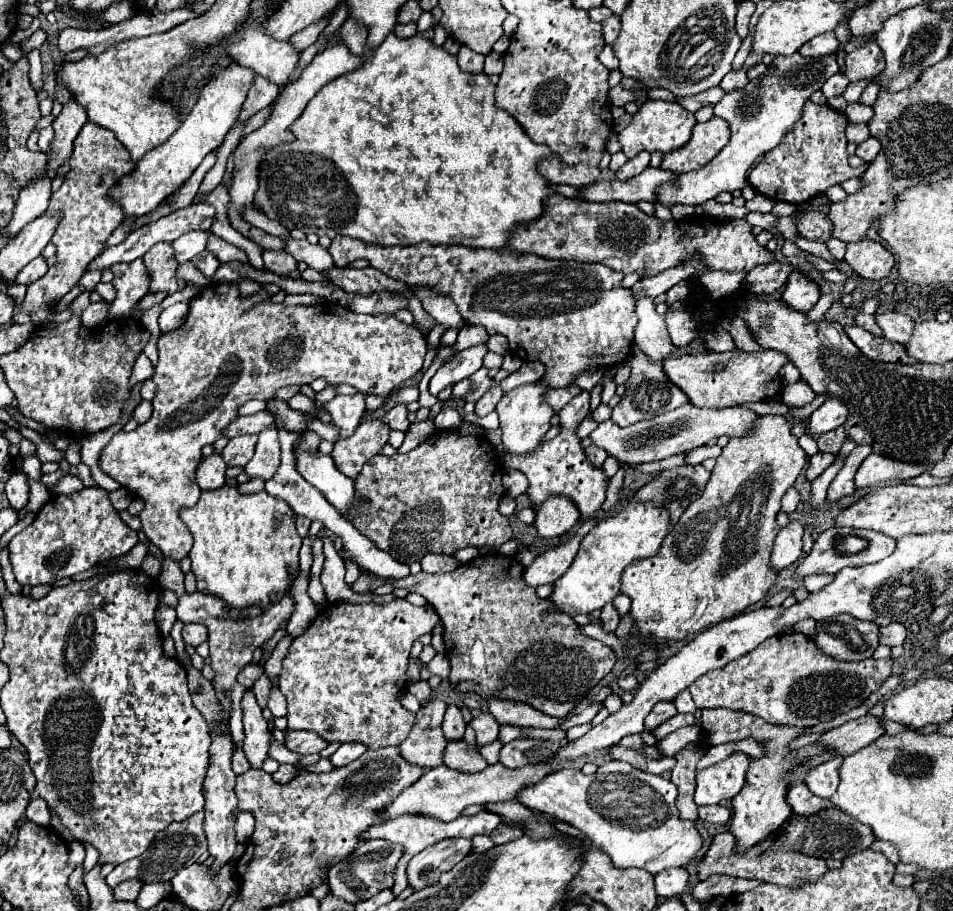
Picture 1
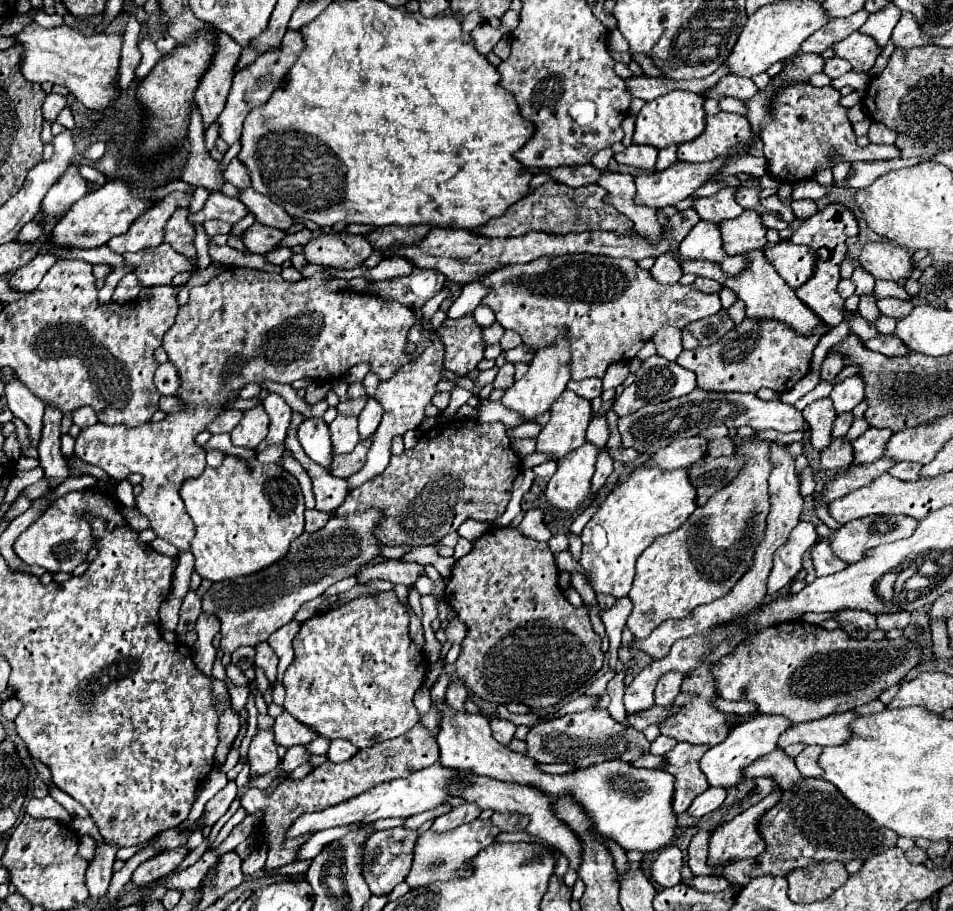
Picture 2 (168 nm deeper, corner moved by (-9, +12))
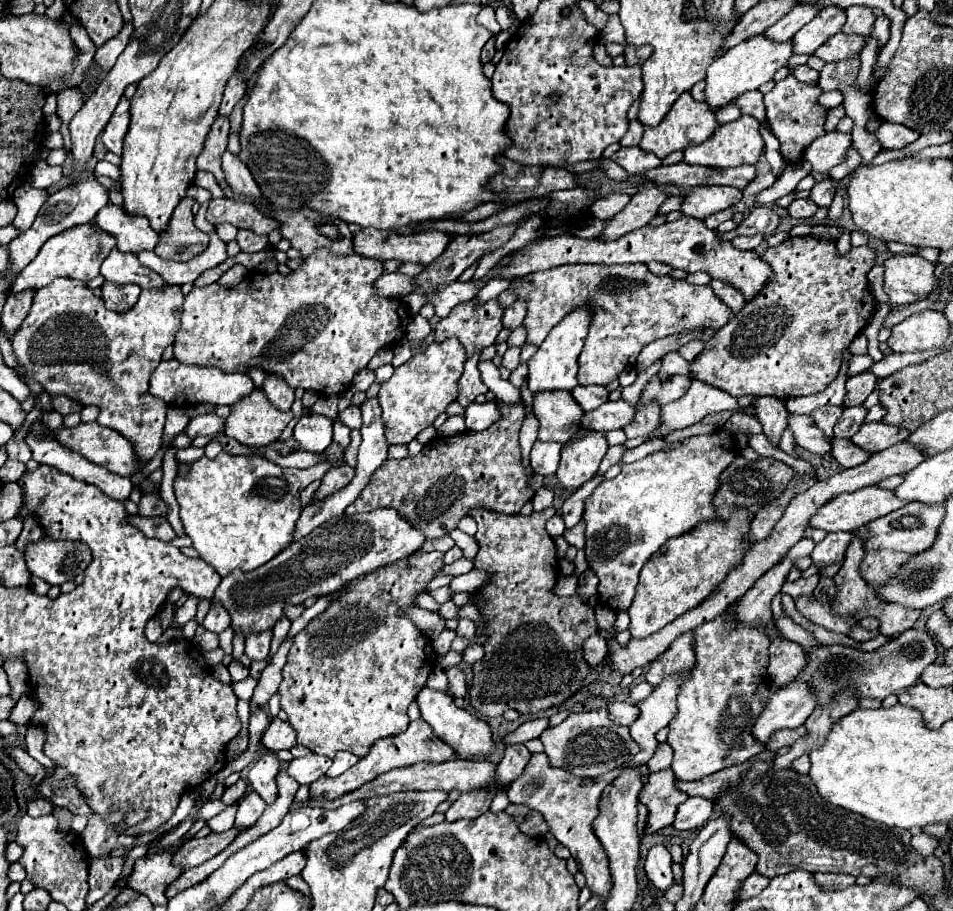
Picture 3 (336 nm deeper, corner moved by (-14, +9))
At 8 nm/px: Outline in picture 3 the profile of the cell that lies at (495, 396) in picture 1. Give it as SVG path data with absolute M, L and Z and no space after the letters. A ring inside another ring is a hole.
M508 347L508 351L502 357L502 365L508 367L510 371L514 371L520 363L520 347Z

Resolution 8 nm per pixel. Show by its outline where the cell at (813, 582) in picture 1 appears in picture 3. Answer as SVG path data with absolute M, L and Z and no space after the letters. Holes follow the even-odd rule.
M836 531L836 533L828 533L824 541L820 541L814 551L812 551L812 561L822 569L828 563L840 561L846 553L846 547L850 545L850 541L854 539L854 533L846 533L846 531Z

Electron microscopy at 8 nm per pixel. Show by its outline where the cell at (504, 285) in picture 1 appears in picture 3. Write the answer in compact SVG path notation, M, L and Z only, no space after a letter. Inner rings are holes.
M562 265L556 269L530 273L522 279L512 281L512 289L516 289L518 297L528 297L528 313L524 319L524 325L528 329L528 343L540 345L542 339L546 339L548 331L570 313L570 309L576 309L578 305L586 305L588 299L594 297L594 317L590 323L590 333L586 337L584 349L578 357L578 383L580 385L608 385L622 373L626 367L636 365L636 357L650 341L660 337L670 337L674 333L682 333L694 327L704 329L720 329L730 319L730 309L712 293L710 285L692 285L686 279L674 279L674 277L658 277L648 271L646 265Z

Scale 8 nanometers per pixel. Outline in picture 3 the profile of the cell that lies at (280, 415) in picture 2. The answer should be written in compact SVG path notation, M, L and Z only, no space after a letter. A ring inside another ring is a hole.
M266 373L266 379L264 379L264 385L262 385L266 397L270 399L270 403L280 409L280 411L288 411L294 403L294 389L288 387L288 383L282 379L282 377L276 377L276 375L270 375Z

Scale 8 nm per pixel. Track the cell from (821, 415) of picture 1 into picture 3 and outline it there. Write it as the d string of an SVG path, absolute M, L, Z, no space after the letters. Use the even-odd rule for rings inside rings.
M864 371L860 375L854 375L846 381L846 407L852 405L862 405L866 397L874 391L876 387L876 375L872 371Z

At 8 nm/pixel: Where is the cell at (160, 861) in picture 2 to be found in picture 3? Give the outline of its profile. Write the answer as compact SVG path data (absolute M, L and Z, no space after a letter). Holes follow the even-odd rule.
M234 825L232 829L228 829L224 833L210 833L204 839L196 839L196 837L188 839L182 845L180 853L174 857L174 865L180 865L184 869L192 869L196 865L202 865L204 861L216 857L216 853L224 851L240 835L240 831L244 831L244 829Z

